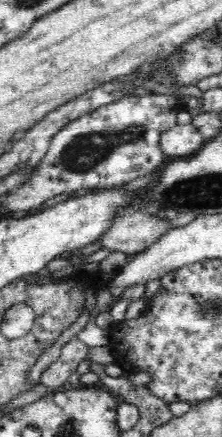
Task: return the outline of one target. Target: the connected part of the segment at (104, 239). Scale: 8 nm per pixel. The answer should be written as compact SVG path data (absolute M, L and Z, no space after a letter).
M140 210L129 216L117 217L93 243L111 252L136 253L153 245L166 231L167 215L149 214Z

